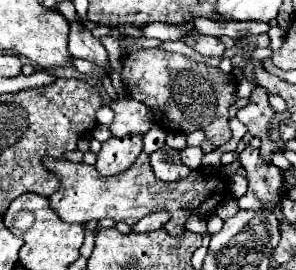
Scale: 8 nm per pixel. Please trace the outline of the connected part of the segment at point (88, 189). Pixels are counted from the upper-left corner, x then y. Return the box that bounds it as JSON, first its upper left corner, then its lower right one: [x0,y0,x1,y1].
[44,153,228,237]

